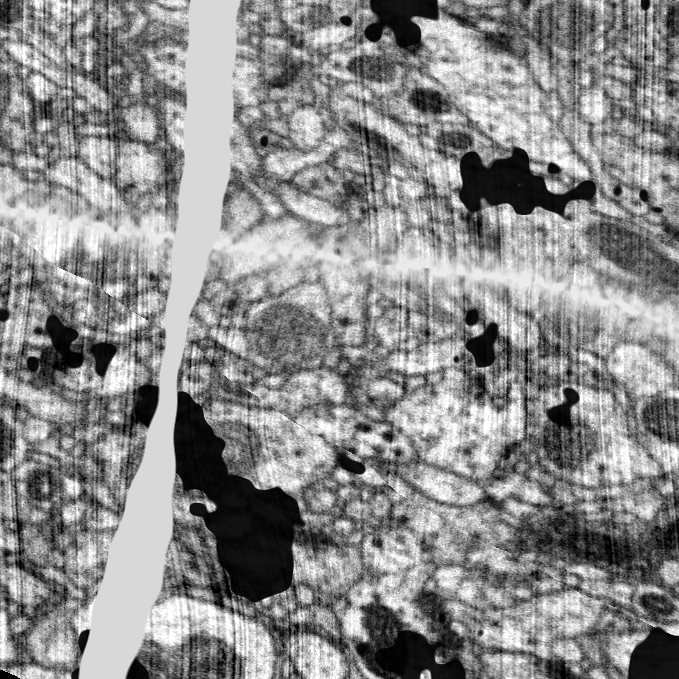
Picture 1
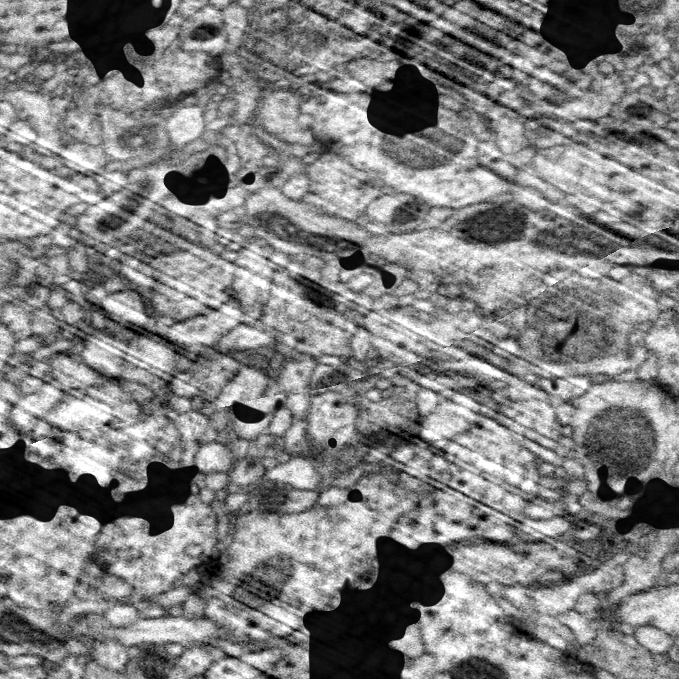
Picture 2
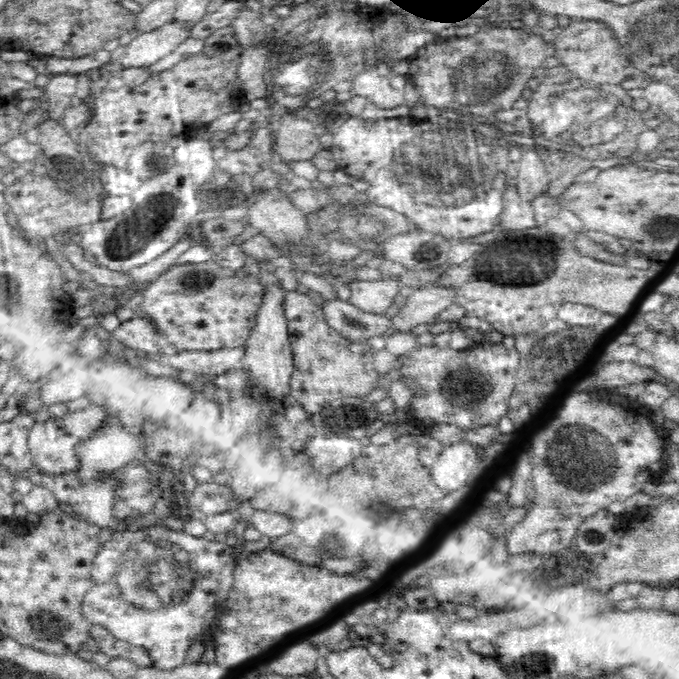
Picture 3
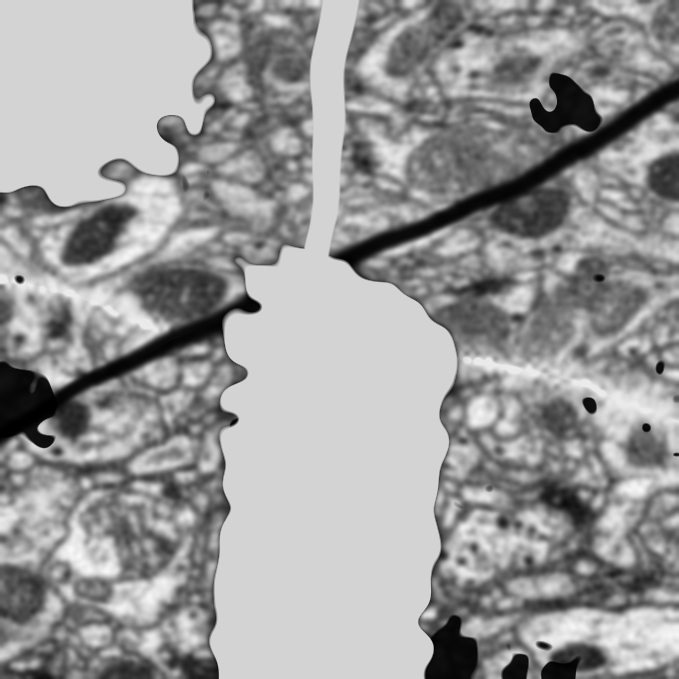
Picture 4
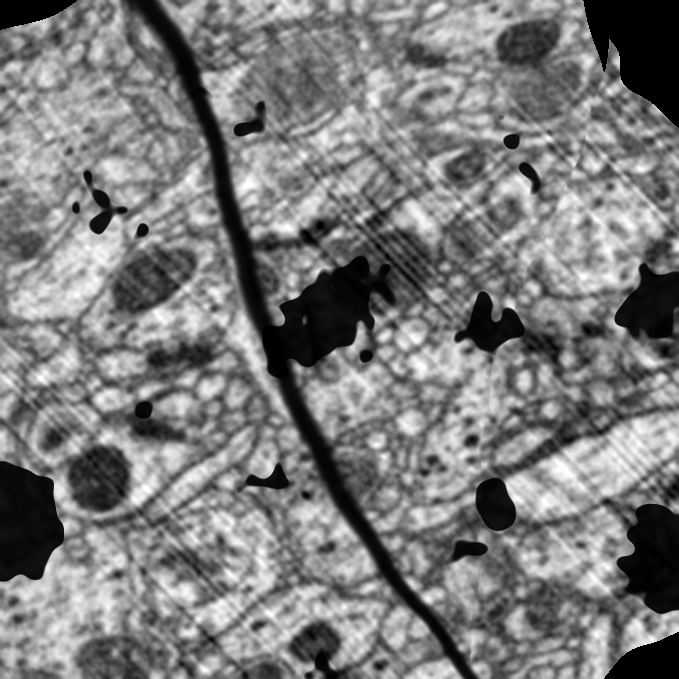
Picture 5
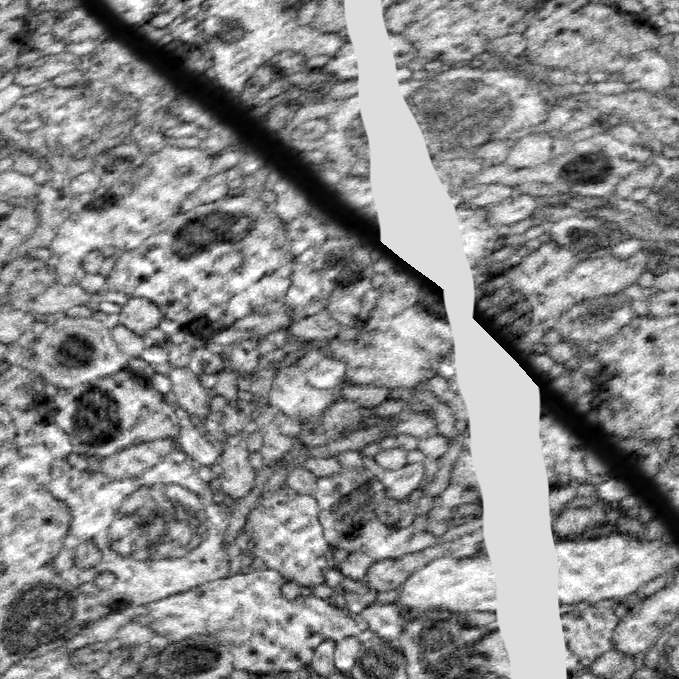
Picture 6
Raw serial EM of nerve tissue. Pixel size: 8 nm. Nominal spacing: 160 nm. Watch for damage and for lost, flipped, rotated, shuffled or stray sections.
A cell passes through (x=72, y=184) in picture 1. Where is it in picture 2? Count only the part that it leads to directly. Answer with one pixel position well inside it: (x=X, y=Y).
(x=70, y=372)

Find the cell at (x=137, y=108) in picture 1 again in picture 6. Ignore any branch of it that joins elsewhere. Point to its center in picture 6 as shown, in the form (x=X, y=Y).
(x=139, y=315)

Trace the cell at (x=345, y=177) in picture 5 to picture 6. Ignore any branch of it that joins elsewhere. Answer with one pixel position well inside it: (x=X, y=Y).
(x=518, y=208)

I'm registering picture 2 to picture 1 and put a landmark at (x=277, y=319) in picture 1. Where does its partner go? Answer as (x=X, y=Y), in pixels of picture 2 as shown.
(x=310, y=440)

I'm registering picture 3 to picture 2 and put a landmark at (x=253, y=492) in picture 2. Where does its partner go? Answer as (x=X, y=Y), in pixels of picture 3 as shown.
(x=255, y=545)

